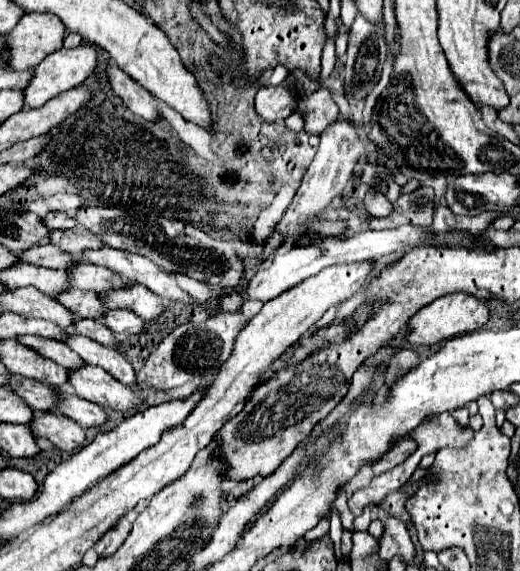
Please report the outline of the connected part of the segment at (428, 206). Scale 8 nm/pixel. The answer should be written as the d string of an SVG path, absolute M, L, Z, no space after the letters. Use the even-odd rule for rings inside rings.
M419 188L413 194L403 194L393 206L393 214L389 218L369 218L369 226L373 230L397 228L405 224L427 228L433 222L433 188Z

